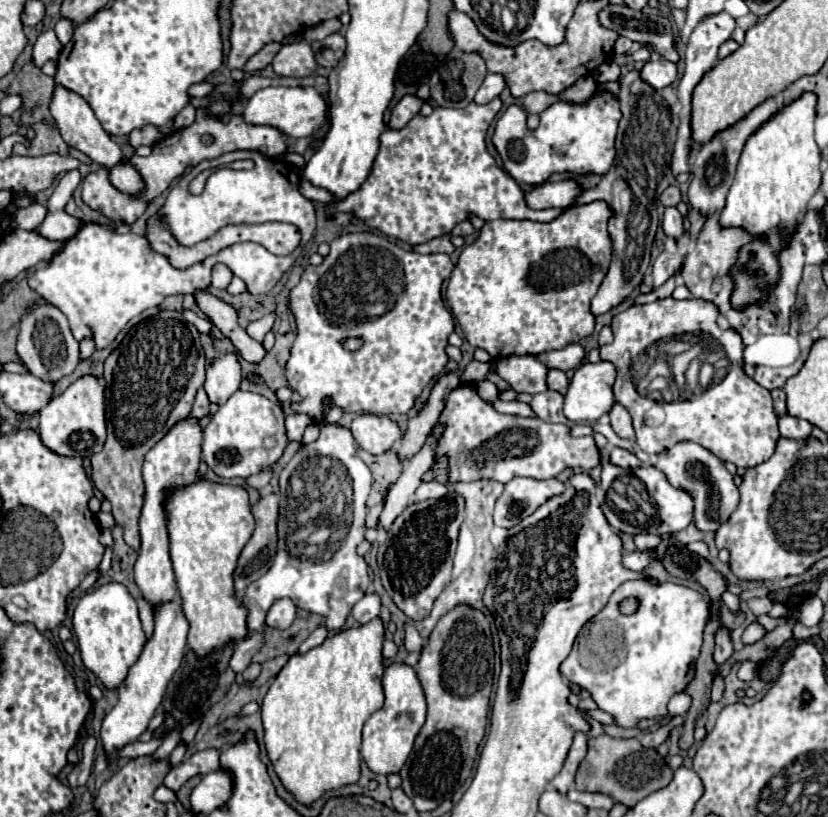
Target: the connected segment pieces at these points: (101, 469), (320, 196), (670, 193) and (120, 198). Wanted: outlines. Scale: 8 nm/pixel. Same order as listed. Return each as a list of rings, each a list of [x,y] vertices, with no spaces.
[[[158,311],[156,315],[140,321],[132,327],[122,343],[108,355],[104,363],[104,379],[106,379],[106,425],[108,439],[104,449],[98,455],[92,455],[92,481],[96,489],[110,501],[112,515],[118,525],[124,529],[124,541],[138,549],[138,517],[144,503],[144,481],[142,481],[142,461],[148,449],[152,449],[172,425],[190,417],[190,409],[194,403],[196,391],[202,387],[206,377],[206,359],[200,345],[198,329],[184,321],[178,311]]]
[[[302,181],[300,183],[300,191],[302,191],[302,195],[304,197],[308,197],[308,199],[312,199],[312,201],[320,201],[320,203],[328,203],[328,201],[332,201],[332,193],[328,193],[328,189],[320,189],[320,187],[316,187],[316,185],[312,185],[310,181]]]
[[[670,185],[670,187],[664,189],[664,193],[660,195],[660,201],[662,201],[664,207],[676,207],[676,205],[680,203],[680,199],[682,199],[682,193],[680,193],[680,189],[678,189],[676,185]]]
[[[98,169],[84,177],[82,199],[88,207],[104,213],[112,221],[122,221],[132,225],[148,207],[148,203],[138,203],[138,197],[130,197],[114,189],[108,181],[108,171]]]

